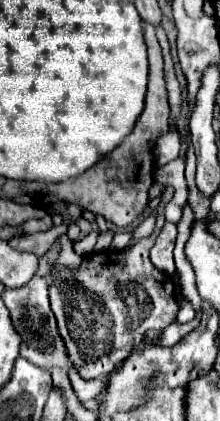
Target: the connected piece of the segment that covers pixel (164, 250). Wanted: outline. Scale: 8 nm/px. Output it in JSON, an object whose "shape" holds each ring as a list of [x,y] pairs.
{"shape":[[[166,222],[160,236],[156,238],[156,244],[154,248],[150,250],[150,260],[152,264],[162,270],[164,274],[172,276],[176,272],[176,266],[174,266],[174,258],[172,258],[172,250],[174,250],[174,242],[176,242],[176,224],[172,222]]]}

